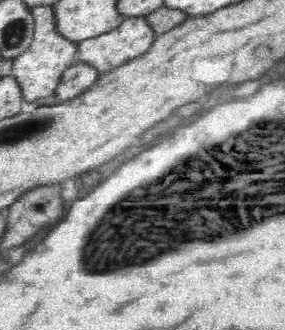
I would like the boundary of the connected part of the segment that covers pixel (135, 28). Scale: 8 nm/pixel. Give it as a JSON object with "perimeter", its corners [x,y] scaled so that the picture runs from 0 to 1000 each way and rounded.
{"perimeter":[[[442,52],[414,85],[386,97],[368,97],[361,106],[340,109],[330,118],[274,124],[277,152],[267,188],[330,197],[351,224],[379,221],[404,212],[400,206],[446,191],[453,182],[502,167],[533,139],[533,130],[544,127],[547,112],[509,52]]]}

